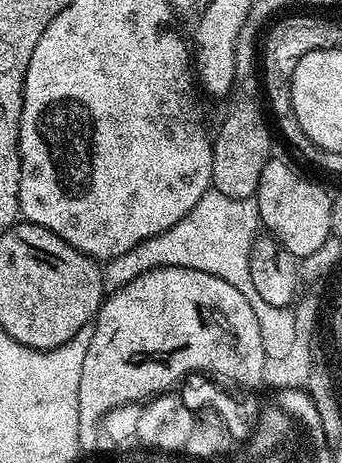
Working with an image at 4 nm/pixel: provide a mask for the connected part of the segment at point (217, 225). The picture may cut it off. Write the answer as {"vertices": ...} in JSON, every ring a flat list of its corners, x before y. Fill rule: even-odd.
{"vertices":[[209,189,207,193,171,228,143,240,139,247,141,270,154,270,160,266,178,266,195,268,199,272,211,272,219,280,227,280,231,288,239,288,259,320,263,336,263,352,268,351,274,358,289,353,293,340,293,322,289,315,283,314,283,307,272,307,265,303,263,297,255,290,248,268,249,252,259,232,257,204,253,198,232,198,223,196,223,192]]}

